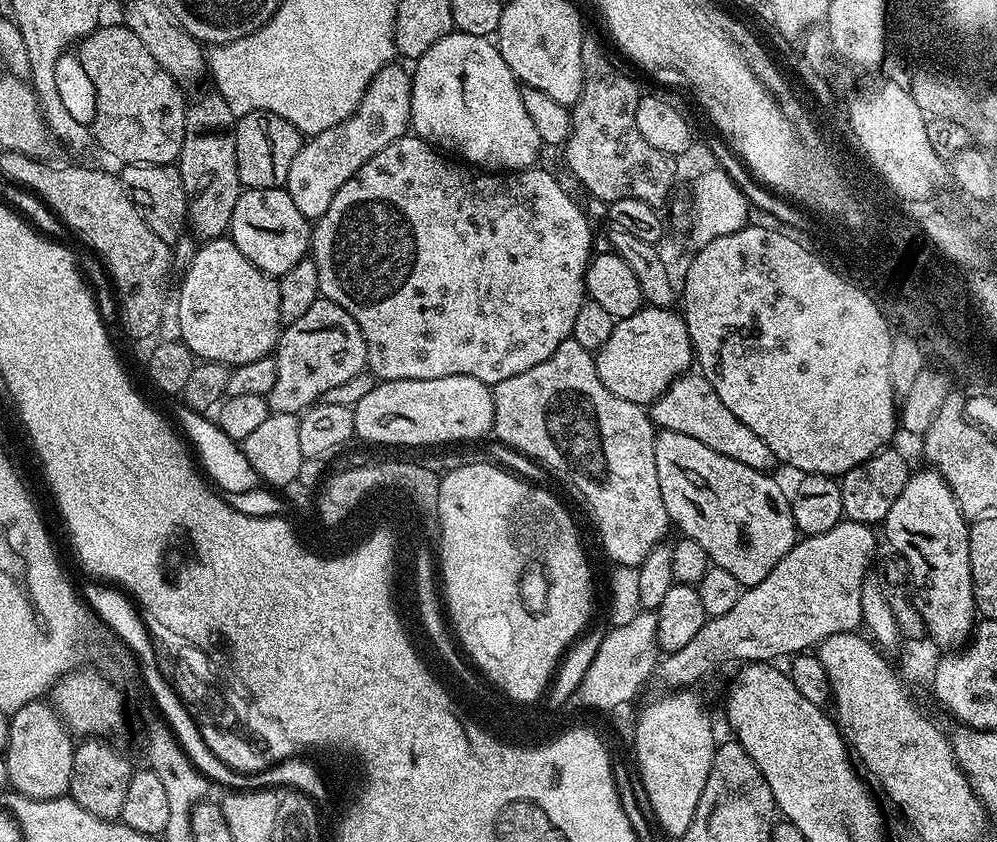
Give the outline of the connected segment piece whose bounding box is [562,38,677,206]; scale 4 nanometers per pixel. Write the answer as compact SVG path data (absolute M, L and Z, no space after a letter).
M592 38L582 42L582 66L584 67L584 81L582 94L576 104L571 105L572 132L568 136L568 143L563 145L564 160L570 171L576 175L576 180L589 192L593 200L611 202L622 198L638 198L647 204L657 206L672 192L676 184L676 163L673 157L662 150L654 150L646 138L642 138L642 130L638 130L638 102L642 89L624 72L619 72L608 61L606 53L600 49L600 44Z

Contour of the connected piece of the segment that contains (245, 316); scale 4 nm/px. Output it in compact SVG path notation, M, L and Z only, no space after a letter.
M231 238L203 241L192 256L184 281L180 284L180 297L176 300L176 324L180 327L179 339L192 351L192 355L204 362L235 366L254 362L269 355L275 349L282 331L278 314L278 283L267 276L254 262L250 262L236 249Z

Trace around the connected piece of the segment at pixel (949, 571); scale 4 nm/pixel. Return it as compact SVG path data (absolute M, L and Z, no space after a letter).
M935 470L927 471L909 475L902 494L886 514L882 531L910 573L912 604L922 614L925 633L944 648L940 650L959 650L967 645L978 623L970 570L970 524L943 476Z

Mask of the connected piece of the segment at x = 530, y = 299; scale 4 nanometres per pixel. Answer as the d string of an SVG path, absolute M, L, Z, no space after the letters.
M405 134L390 142L386 150L374 154L374 158L362 165L349 178L346 186L334 194L334 202L330 202L326 214L322 214L312 228L310 259L318 266L321 297L342 306L342 310L346 310L346 314L358 322L366 338L366 368L375 374L377 381L469 376L494 386L498 382L506 382L506 378L514 378L514 374L526 374L526 370L534 370L534 366L538 366L538 362L546 362L546 358L550 358L550 354L554 354L562 342L572 339L574 321L578 319L578 310L582 310L586 299L586 270L594 255L593 225L585 209L580 209L572 201L571 194L546 169L540 167L533 166L521 172L503 174L473 170L441 154L420 136Z

